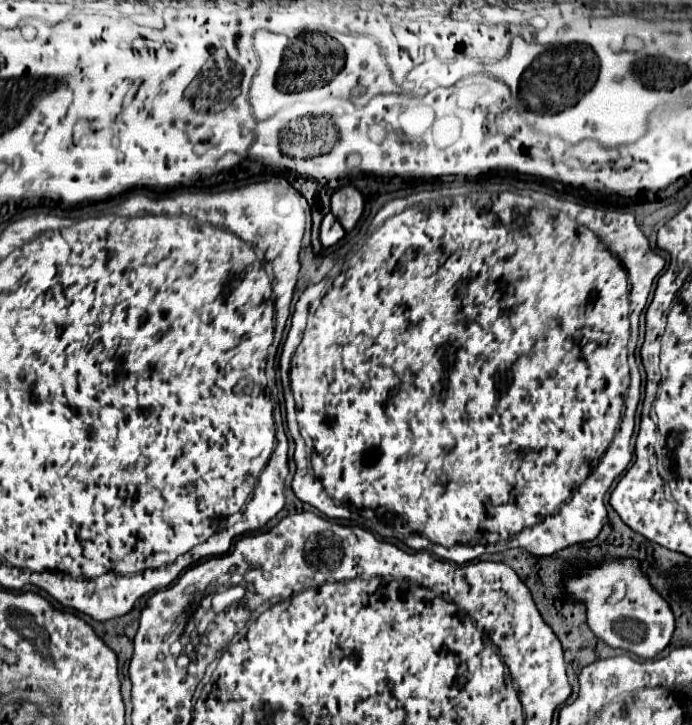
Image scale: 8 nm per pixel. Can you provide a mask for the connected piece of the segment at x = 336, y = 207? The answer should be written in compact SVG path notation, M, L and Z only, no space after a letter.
M342 186L332 194L332 214L338 218L342 228L350 232L364 212L362 194L354 186Z

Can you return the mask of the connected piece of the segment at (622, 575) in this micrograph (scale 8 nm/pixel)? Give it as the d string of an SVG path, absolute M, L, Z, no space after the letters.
M636 560L584 568L580 576L564 578L564 588L572 600L580 600L588 606L590 630L612 648L622 648L648 660L668 646L674 632L674 614L666 600L652 590L652 584Z

